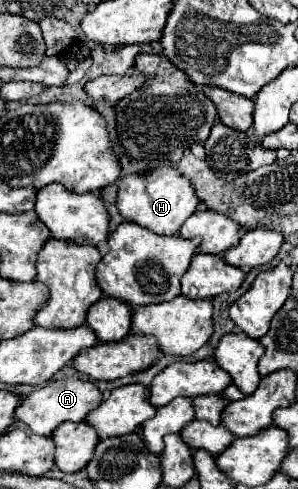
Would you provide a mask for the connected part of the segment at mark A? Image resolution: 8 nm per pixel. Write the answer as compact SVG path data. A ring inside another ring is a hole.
M64 377L48 381L44 387L32 391L22 399L16 409L16 421L24 423L36 435L52 435L52 431L64 421L84 421L90 411L94 411L102 403L102 393L92 381L82 381L78 377Z

